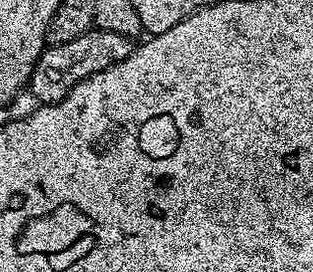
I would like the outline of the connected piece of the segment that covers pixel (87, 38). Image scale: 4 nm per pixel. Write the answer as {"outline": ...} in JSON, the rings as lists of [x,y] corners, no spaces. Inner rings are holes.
{"outline":[[[96,27],[90,32],[81,34],[81,38],[73,38],[73,42],[64,42],[61,46],[48,46],[43,49],[33,66],[29,90],[40,104],[61,102],[61,98],[65,98],[65,94],[69,94],[69,90],[77,86],[77,82],[101,70],[109,70],[109,66],[129,58],[132,47],[132,37],[112,34],[109,30]]]}

